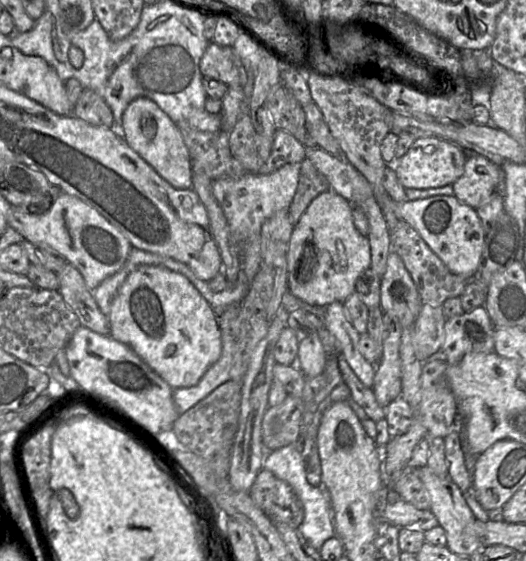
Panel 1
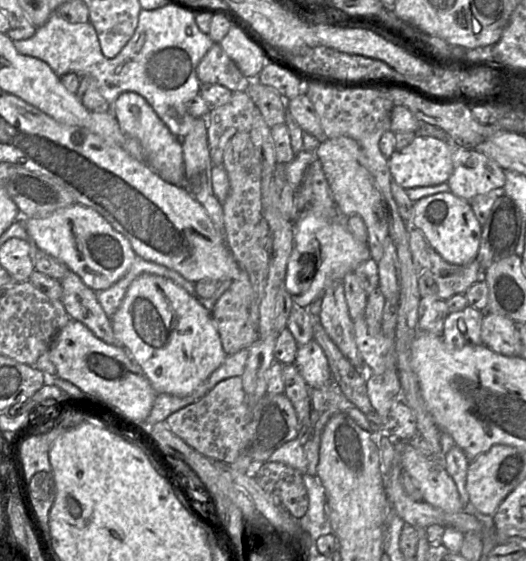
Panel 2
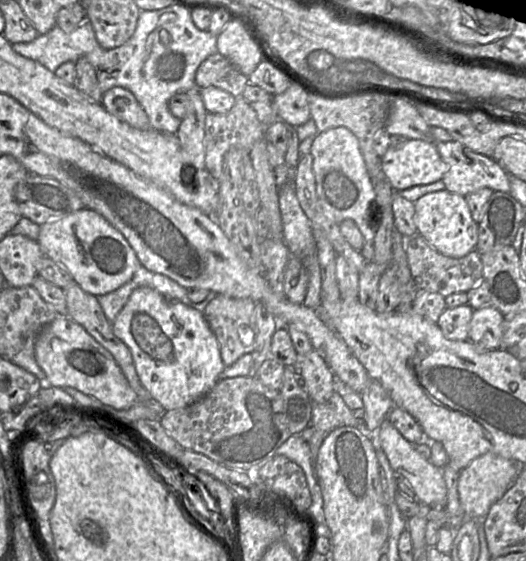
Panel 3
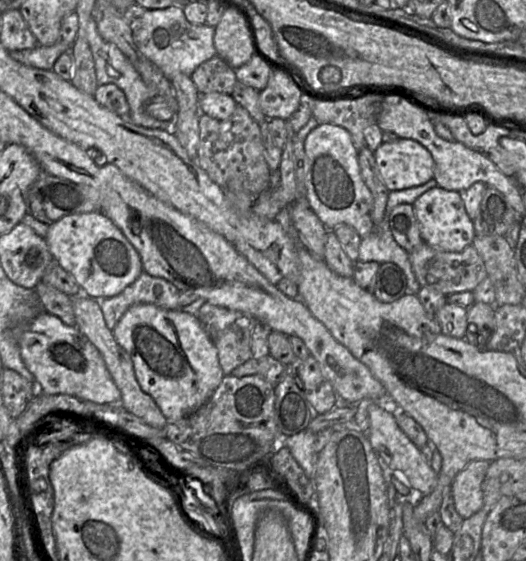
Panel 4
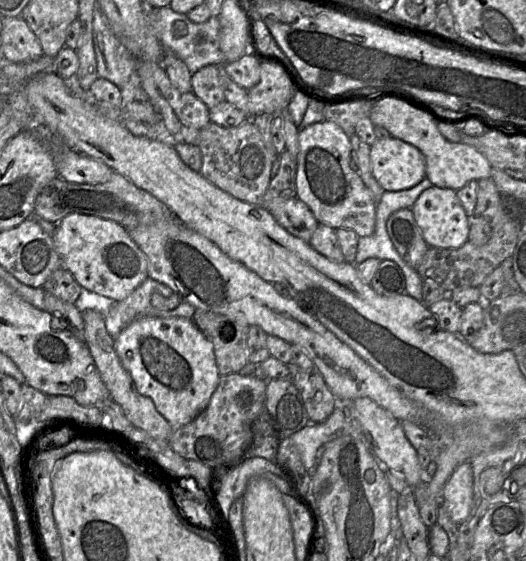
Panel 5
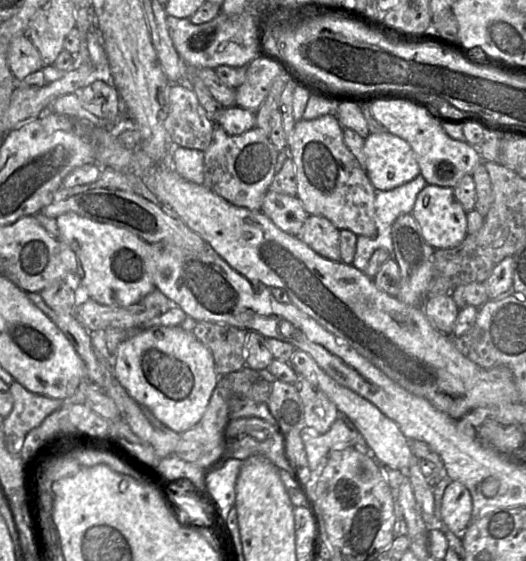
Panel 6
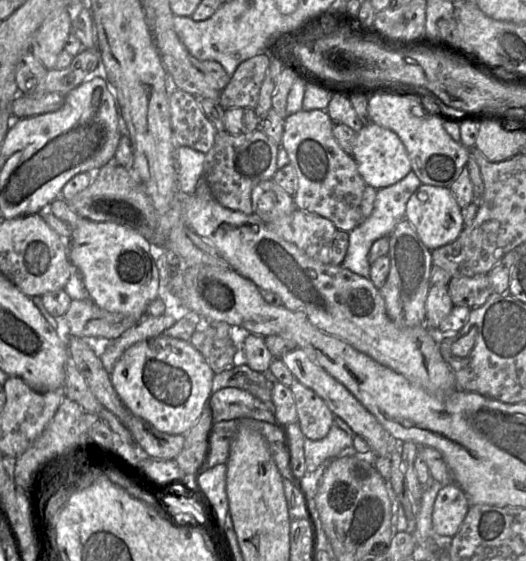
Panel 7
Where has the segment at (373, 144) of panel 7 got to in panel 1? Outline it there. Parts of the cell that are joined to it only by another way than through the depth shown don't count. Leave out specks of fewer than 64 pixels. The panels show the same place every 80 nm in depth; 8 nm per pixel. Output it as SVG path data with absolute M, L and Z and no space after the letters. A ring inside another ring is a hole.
M436 137L417 138L406 154L392 166L400 184L411 189L430 189L452 185L464 173L466 155L457 145Z

